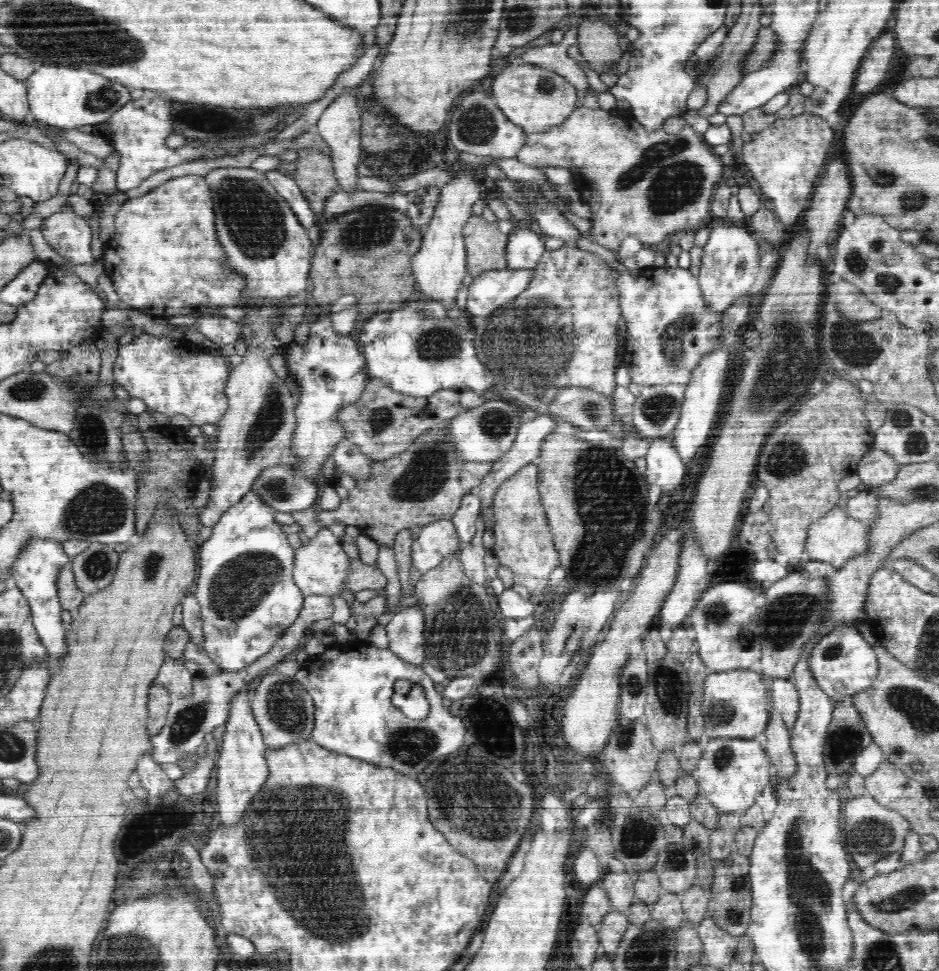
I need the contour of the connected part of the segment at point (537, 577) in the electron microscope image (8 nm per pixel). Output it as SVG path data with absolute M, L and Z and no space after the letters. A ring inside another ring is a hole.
M535 462L526 464L508 480L504 480L498 488L493 500L493 532L495 535L495 545L492 550L501 564L507 566L513 572L513 582L524 586L530 594L547 594L548 580L550 574L560 564L558 562L558 552L554 547L552 531L545 513L541 496L539 493L539 468Z

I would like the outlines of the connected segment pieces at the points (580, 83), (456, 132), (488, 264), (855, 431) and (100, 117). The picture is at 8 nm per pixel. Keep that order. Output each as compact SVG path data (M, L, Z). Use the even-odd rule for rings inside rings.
M578 28L566 31L559 43L546 44L541 47L524 48L512 57L512 61L517 64L533 64L540 68L553 70L572 83L581 98L590 90L587 75L582 67L568 56L567 50L570 46L578 43Z
M480 86L474 92L469 92L456 103L447 116L448 138L452 146L460 152L468 152L474 156L491 156L498 160L504 158L516 158L516 152L524 146L526 132L520 126L516 126L496 106L496 99L487 86Z
M472 215L464 225L467 273L474 279L490 270L507 268L506 248L509 234L498 230L497 223L488 222L482 215Z
M832 379L825 383L822 390L806 400L790 418L780 420L772 434L767 435L760 460L758 460L758 478L768 488L767 512L768 527L772 546L788 556L792 562L800 562L800 552L805 552L805 541L810 524L836 507L840 500L838 483L848 474L857 472L859 462L867 452L874 448L875 433L864 415L866 400L855 381L851 379Z
M37 65L37 69L24 82L27 85L30 119L33 119L37 125L54 126L58 130L104 123L114 112L118 112L122 106L126 106L131 101L131 89L127 86L122 86L119 82L109 80L84 68L72 68L71 65Z

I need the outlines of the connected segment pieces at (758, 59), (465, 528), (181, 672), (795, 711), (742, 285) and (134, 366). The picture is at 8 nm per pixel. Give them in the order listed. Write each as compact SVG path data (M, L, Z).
M762 27L757 32L754 44L751 46L749 53L745 56L745 61L741 64L741 73L748 76L768 64L772 56L776 54L778 48L778 39L776 33L770 27Z
M472 492L463 496L463 502L460 503L455 514L450 517L464 546L474 538L477 532L477 520L480 513L481 502L479 496Z
M165 658L156 682L164 687L172 697L187 697L191 691L191 682L194 677L190 670L186 669L185 659Z
M775 678L771 682L772 710L780 715L788 728L794 726L800 712L800 693L792 678Z
M716 221L710 227L707 244L702 247L703 254L700 265L699 286L706 305L716 313L724 313L740 301L744 292L750 292L761 269L760 251L757 250L756 240L744 227L726 225L724 221Z
M143 333L139 338L132 339L128 346L120 346L119 354L112 370L115 382L120 384L127 397L141 398L148 410L154 410L168 416L184 415L193 425L216 424L228 410L225 384L230 376L230 366L224 358L212 356L208 348L202 348L186 340L172 340L168 337L156 337Z

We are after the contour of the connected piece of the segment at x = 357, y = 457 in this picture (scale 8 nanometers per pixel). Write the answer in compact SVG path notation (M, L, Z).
M348 439L338 440L338 444L334 446L332 454L334 466L338 470L342 470L342 472L356 480L368 477L369 465L374 460L368 458L368 455L360 453L360 450L357 450L356 446L352 446Z

